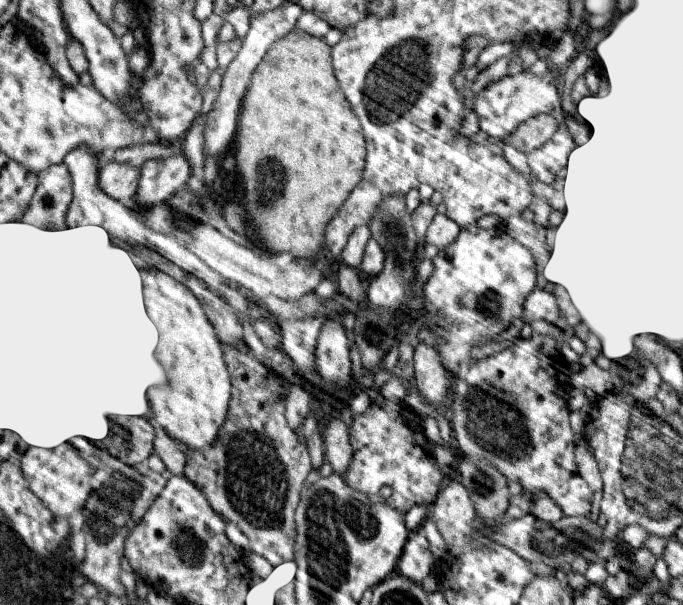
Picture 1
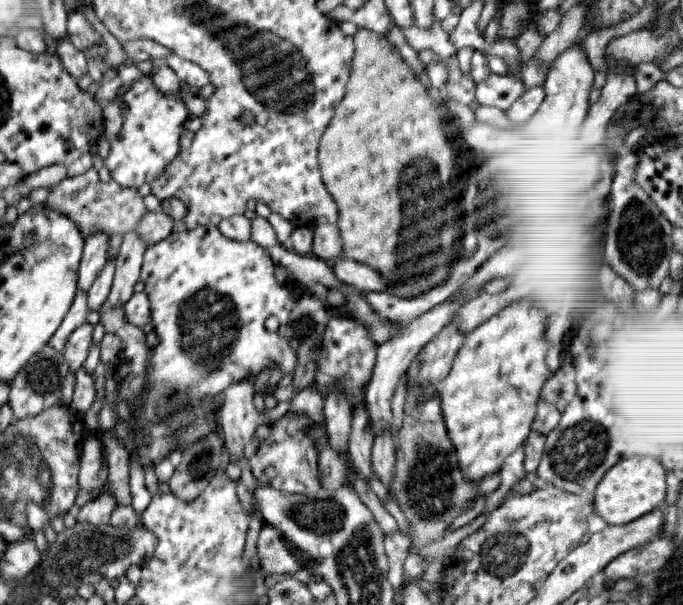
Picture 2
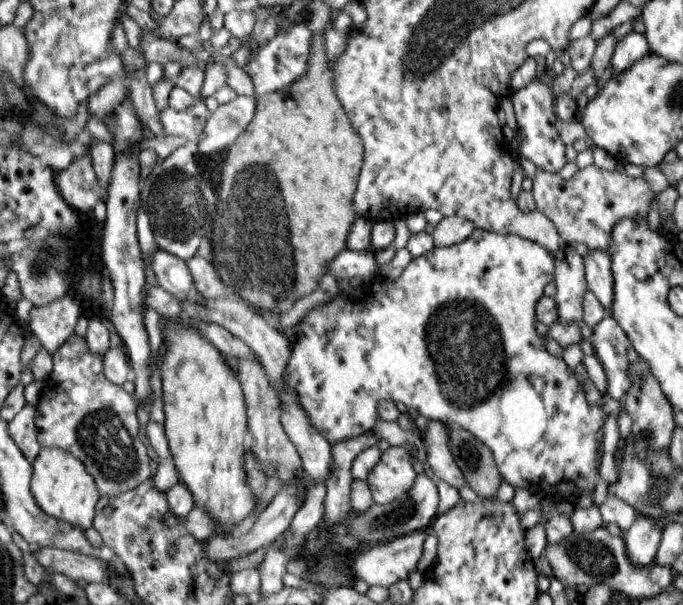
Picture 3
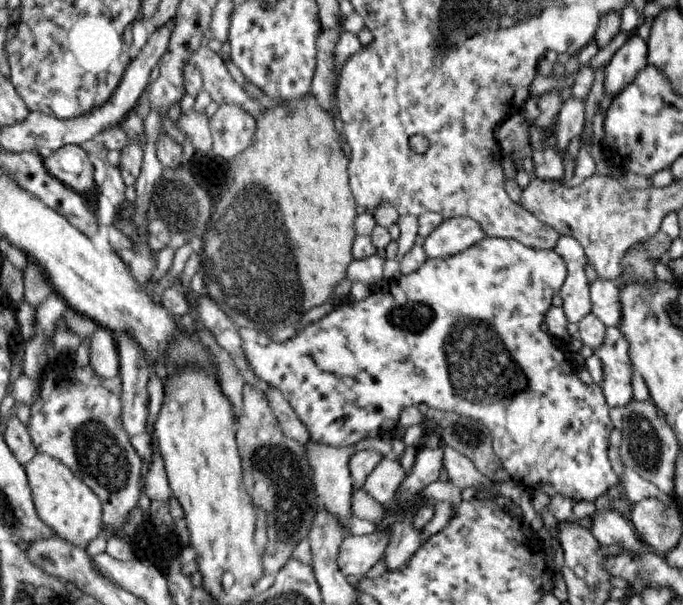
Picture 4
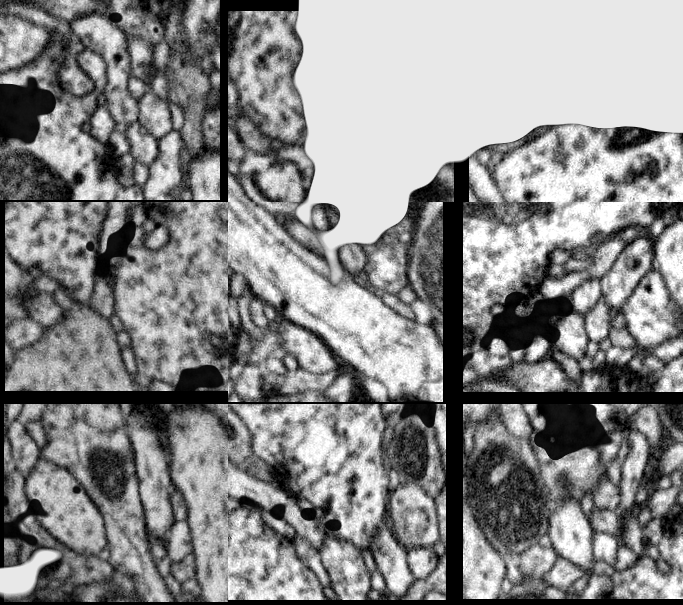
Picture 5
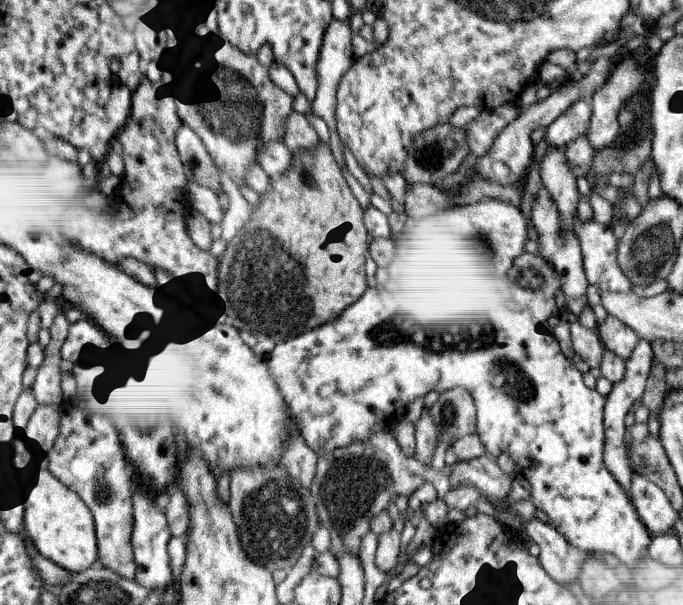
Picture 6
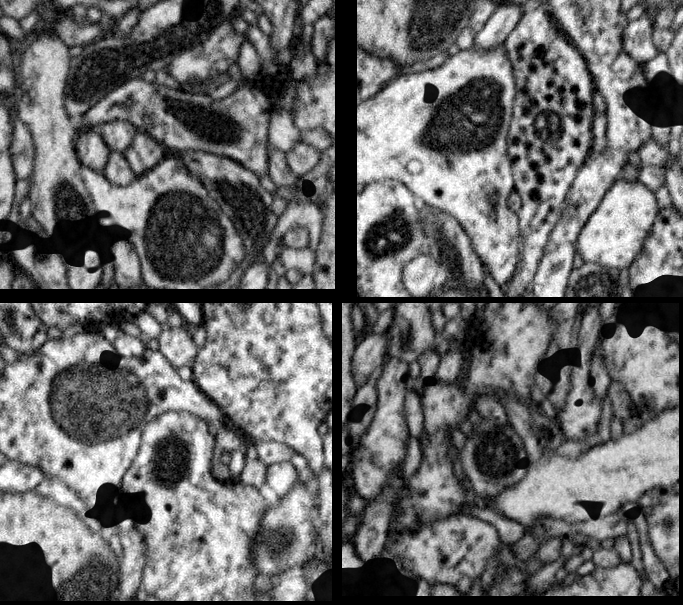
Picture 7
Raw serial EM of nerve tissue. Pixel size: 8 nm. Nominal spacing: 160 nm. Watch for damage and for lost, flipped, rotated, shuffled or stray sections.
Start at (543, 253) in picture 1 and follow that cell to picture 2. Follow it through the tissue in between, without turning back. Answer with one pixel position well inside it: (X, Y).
(155, 227)

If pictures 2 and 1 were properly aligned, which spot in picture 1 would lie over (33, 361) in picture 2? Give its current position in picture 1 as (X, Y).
(644, 361)

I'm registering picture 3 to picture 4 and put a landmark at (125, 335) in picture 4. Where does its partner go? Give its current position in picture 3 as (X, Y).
(130, 339)

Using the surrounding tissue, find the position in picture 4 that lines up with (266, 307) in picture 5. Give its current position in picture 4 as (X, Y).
(51, 297)

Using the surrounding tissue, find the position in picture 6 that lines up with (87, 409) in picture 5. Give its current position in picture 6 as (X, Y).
(87, 410)

